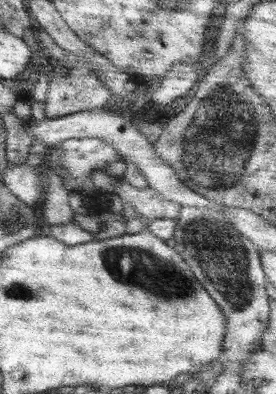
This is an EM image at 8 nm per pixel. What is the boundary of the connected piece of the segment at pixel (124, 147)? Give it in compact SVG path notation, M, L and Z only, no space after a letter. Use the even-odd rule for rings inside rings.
M99 109L98 111L86 111L72 113L71 115L57 118L45 119L44 121L30 121L25 123L24 129L33 137L33 141L42 142L48 148L55 148L59 143L67 139L80 138L98 138L104 140L112 146L121 155L123 160L131 161L144 175L148 187L152 188L163 198L175 201L182 206L214 206L213 202L208 201L205 197L198 195L189 187L186 187L176 172L165 161L157 156L153 144L148 141L146 136L138 130L132 121L121 113L114 113Z

